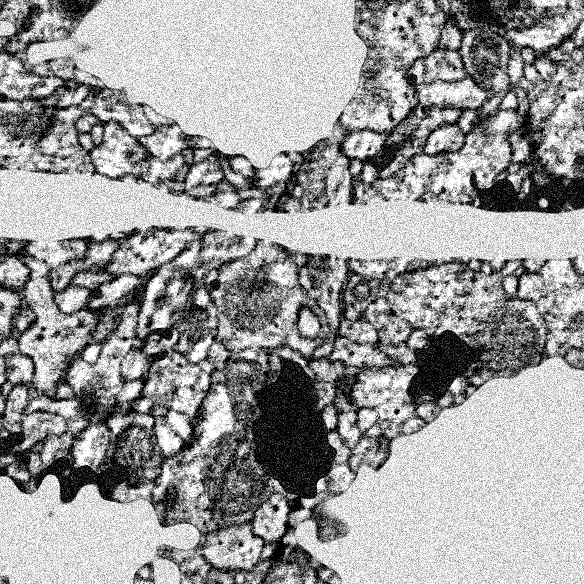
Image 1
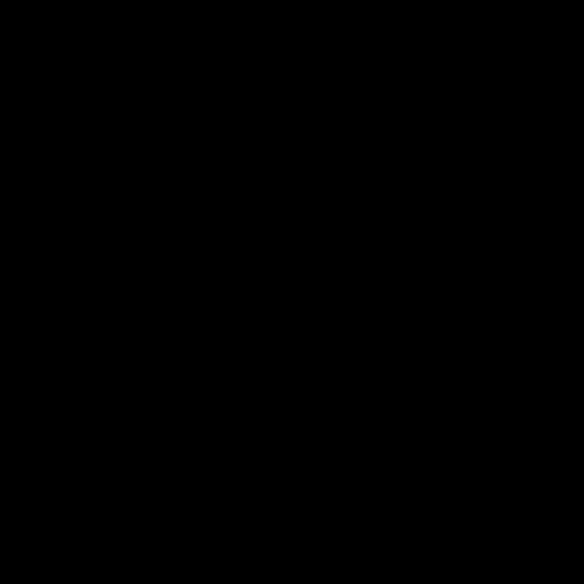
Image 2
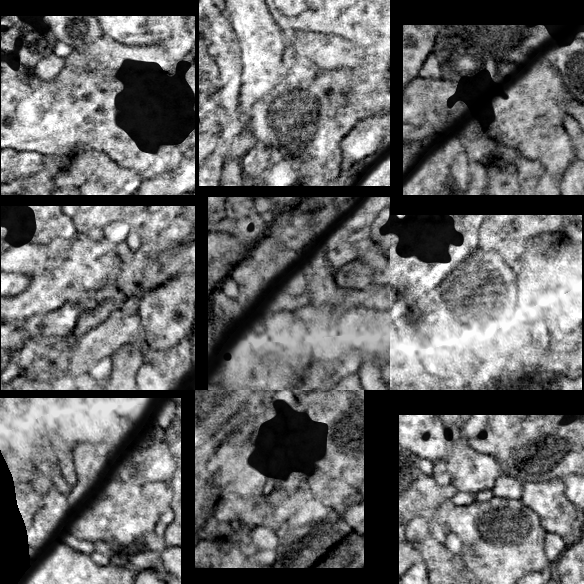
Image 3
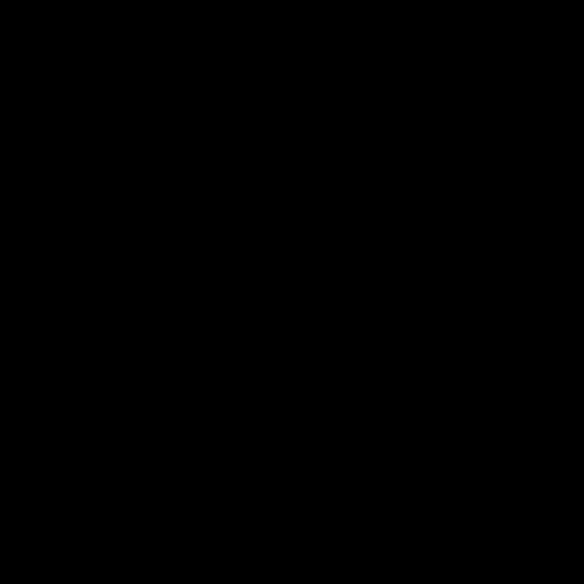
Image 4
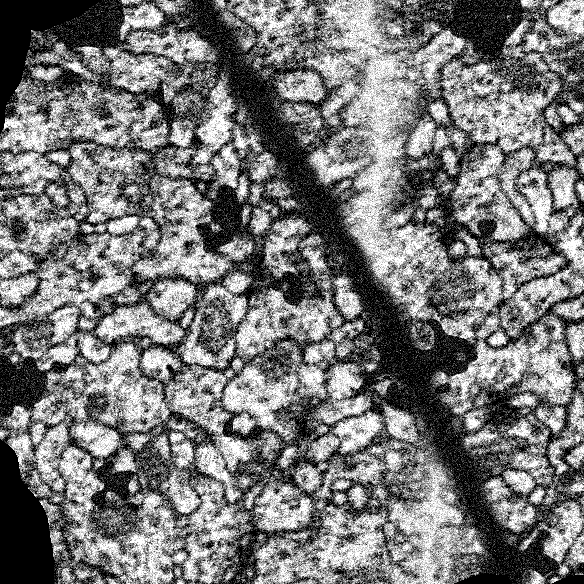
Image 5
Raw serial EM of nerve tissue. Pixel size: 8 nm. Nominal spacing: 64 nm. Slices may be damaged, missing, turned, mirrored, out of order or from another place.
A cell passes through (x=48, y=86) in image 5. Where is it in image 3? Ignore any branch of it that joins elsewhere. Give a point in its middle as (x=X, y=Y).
(x=76, y=114)

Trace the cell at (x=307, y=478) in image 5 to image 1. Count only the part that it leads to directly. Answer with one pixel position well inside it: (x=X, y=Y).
(x=271, y=521)

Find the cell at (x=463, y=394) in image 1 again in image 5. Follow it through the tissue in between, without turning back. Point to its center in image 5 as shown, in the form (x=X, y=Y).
(x=537, y=362)

